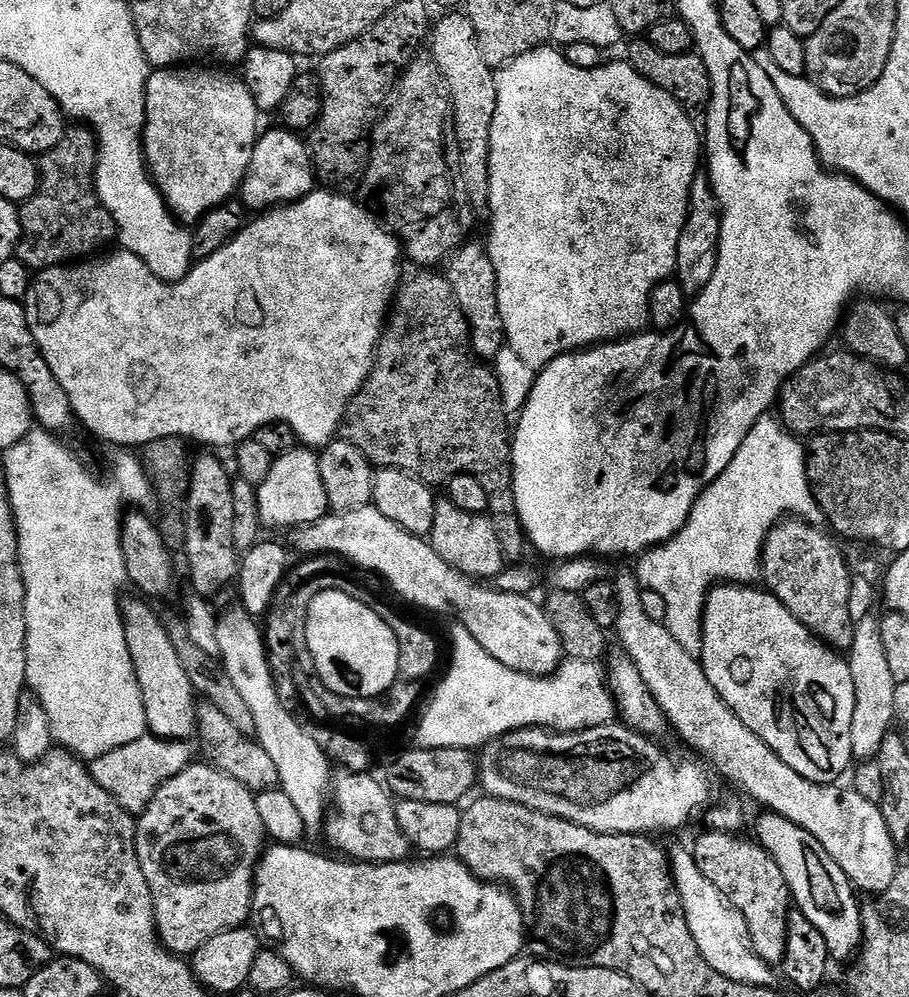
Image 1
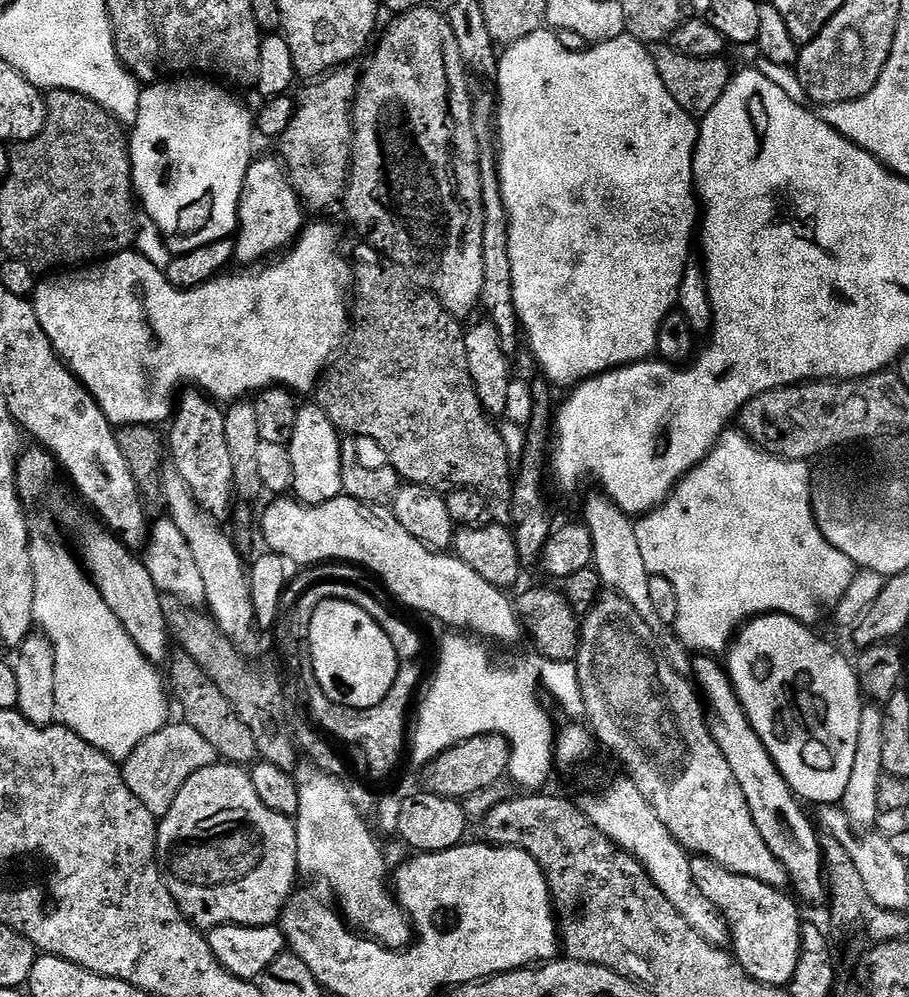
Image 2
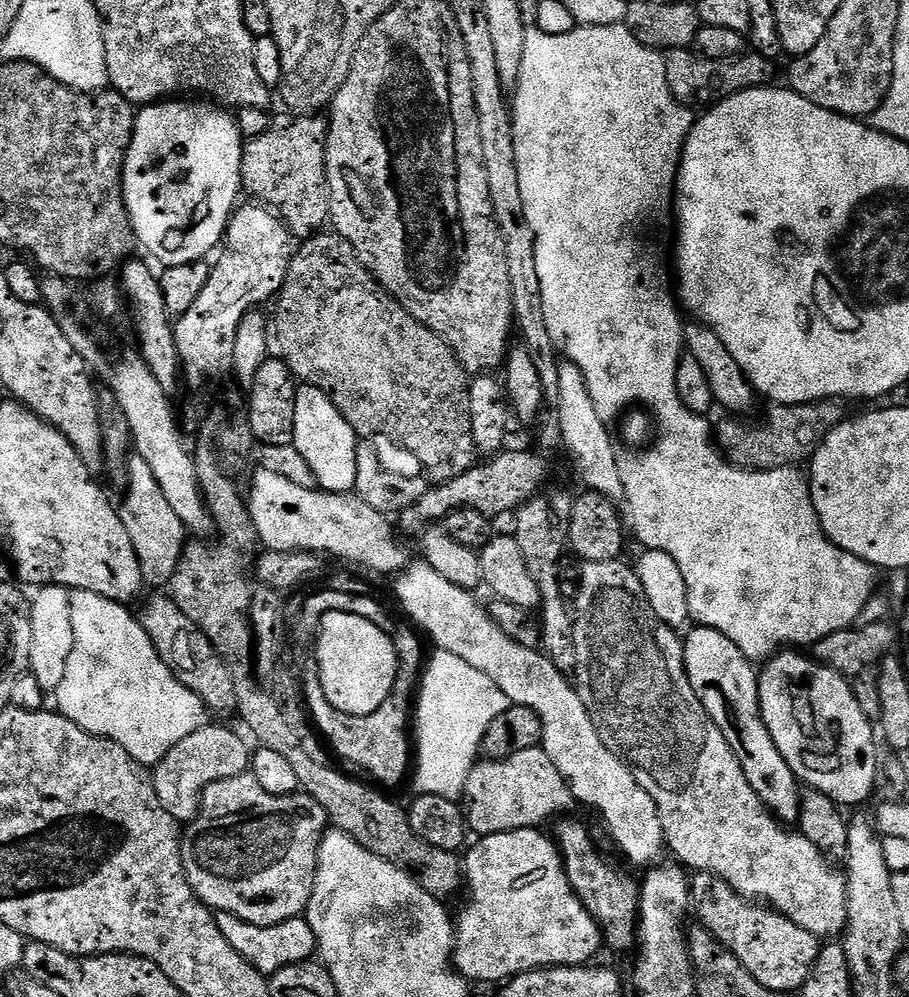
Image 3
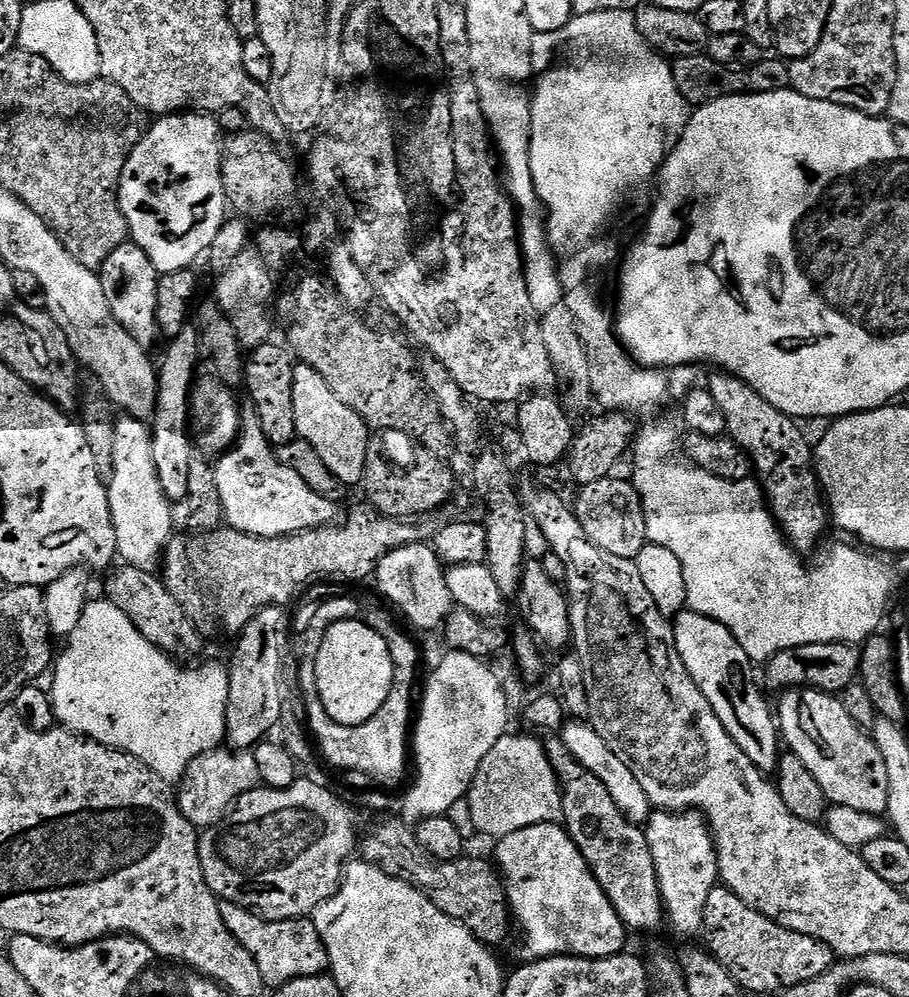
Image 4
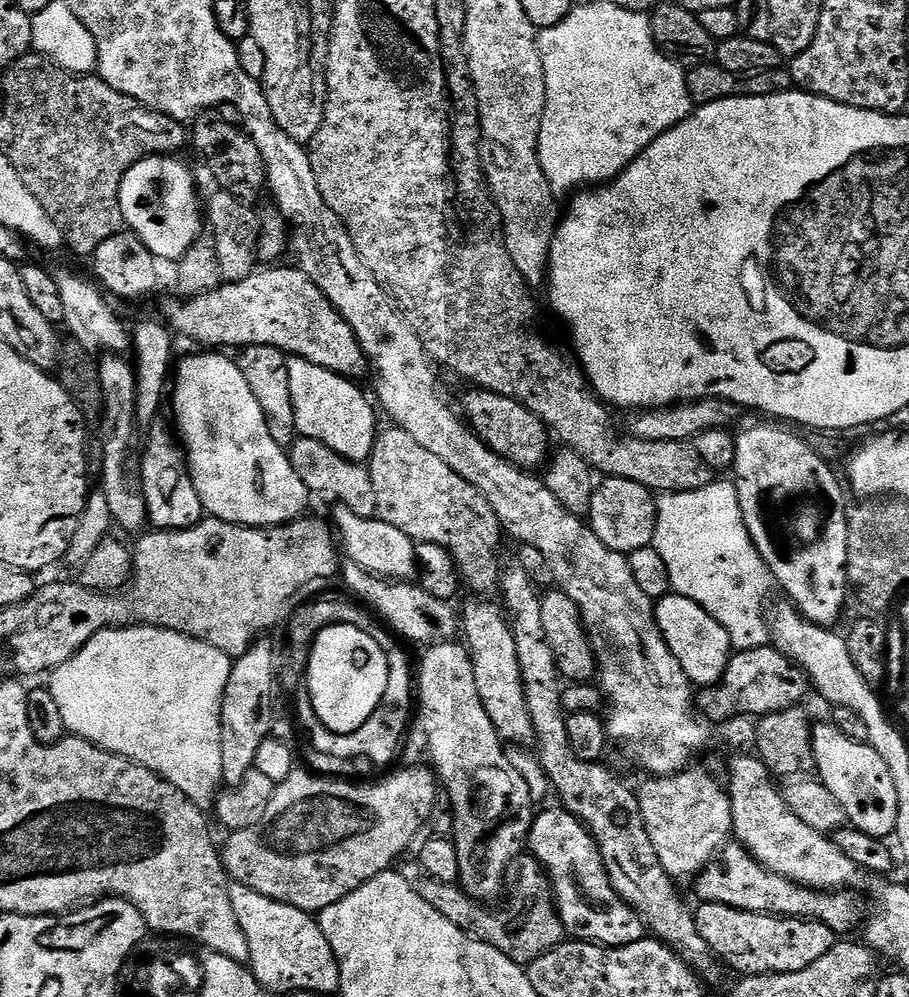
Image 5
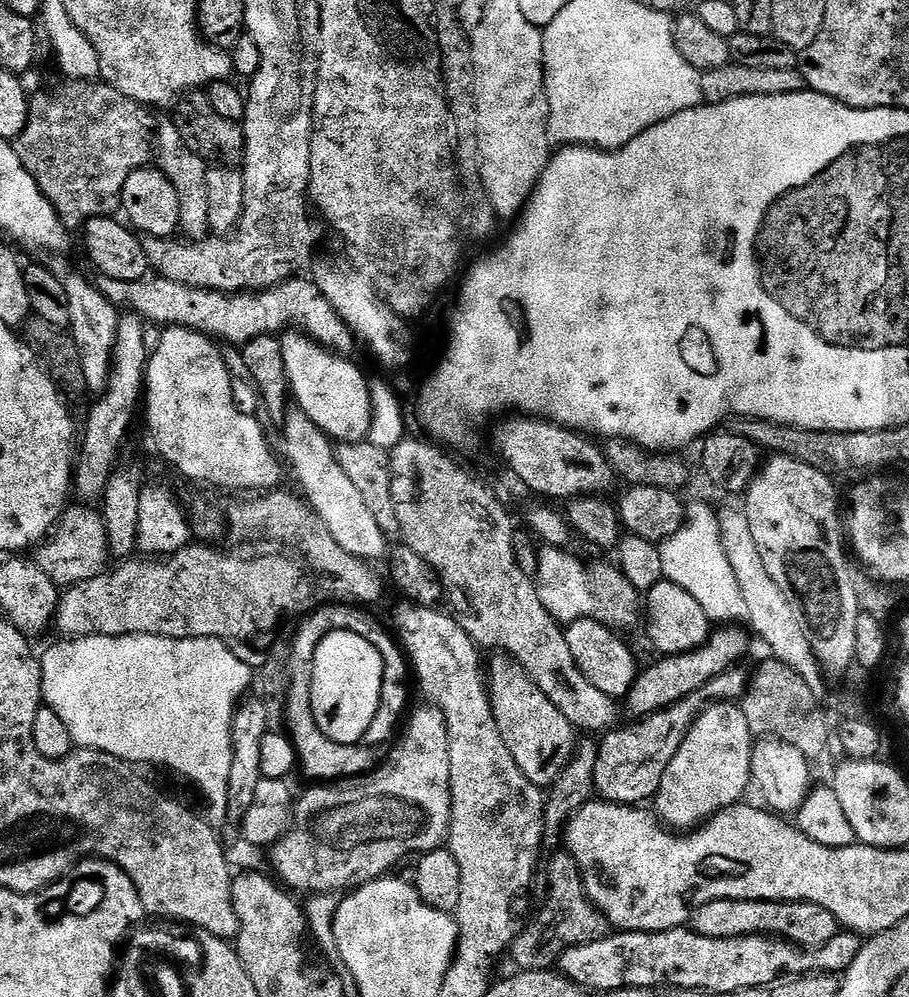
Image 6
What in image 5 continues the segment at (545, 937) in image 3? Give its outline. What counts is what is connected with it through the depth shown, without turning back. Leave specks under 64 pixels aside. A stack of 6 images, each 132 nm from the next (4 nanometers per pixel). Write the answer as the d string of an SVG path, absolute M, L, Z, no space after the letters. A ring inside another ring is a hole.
M555 806L549 812L544 812L535 817L532 829L528 832L527 847L536 861L544 867L548 873L548 879L552 882L552 895L556 911L560 914L560 921L564 923L565 933L573 941L587 942L589 944L602 944L605 948L621 948L630 946L634 942L645 939L646 925L640 913L634 911L631 906L614 890L610 878L606 874L606 866L602 862L600 847L596 839L588 831L587 827L576 816L565 812L563 807Z

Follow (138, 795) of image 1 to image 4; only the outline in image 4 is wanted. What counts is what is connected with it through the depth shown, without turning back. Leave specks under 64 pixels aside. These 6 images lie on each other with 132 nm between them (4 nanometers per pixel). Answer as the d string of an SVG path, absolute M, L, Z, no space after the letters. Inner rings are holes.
M228 746L203 752L186 770L178 785L180 809L197 830L212 828L231 813L233 804L242 794L261 787L255 751L233 750Z

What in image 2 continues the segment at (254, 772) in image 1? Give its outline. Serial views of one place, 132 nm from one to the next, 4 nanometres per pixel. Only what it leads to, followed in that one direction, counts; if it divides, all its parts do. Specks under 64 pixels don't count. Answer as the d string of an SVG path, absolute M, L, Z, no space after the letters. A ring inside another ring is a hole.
M173 655L167 668L166 680L170 685L171 695L175 703L177 700L181 710L184 711L183 723L194 726L194 730L198 730L198 734L202 734L202 738L210 742L210 746L214 748L221 761L241 766L251 765L258 756L254 738L251 737L250 730L242 726L238 714L234 714L234 706L226 702L226 696L222 694L222 690L218 690L218 686L214 686L214 682L210 682L207 674L188 656Z

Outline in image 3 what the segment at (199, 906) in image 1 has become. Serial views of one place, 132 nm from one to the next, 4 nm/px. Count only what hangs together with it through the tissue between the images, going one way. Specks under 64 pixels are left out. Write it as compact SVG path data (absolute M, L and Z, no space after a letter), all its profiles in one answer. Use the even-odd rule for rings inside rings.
M250 774L226 778L222 782L214 782L205 790L204 796L200 800L200 813L197 814L195 820L191 821L183 829L180 838L182 866L197 900L203 902L206 907L211 908L213 913L225 912L226 914L234 914L238 918L242 918L242 922L250 922L254 926L262 926L263 928L266 926L278 926L282 922L295 920L307 913L308 903L314 890L318 850L329 828L330 821L326 810L322 810L322 806L318 806L318 802L314 802L314 798L303 794L293 794L291 796L266 794L266 790L262 790L262 786L258 786L258 782Z

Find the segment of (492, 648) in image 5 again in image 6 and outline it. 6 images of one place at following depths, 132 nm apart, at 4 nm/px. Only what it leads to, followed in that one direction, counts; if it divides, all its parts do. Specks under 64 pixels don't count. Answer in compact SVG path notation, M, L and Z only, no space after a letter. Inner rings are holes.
M493 656L496 657L486 664L486 687L494 722L498 722L498 734L502 734L506 750L510 750L514 762L518 762L518 770L522 770L522 774L526 774L526 778L541 790L547 789L570 762L578 743L577 729L572 727L566 714L562 714L562 710L558 710L542 690L538 690L511 656Z

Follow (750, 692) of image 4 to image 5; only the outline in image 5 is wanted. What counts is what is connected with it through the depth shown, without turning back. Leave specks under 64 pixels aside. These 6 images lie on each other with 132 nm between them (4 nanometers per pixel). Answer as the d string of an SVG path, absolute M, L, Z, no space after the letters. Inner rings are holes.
M669 594L655 601L656 621L660 627L660 633L664 635L666 646L678 658L682 670L689 680L696 686L711 686L724 677L728 663L732 661L734 649L730 642L730 634L698 606L698 602L690 602L690 598Z

